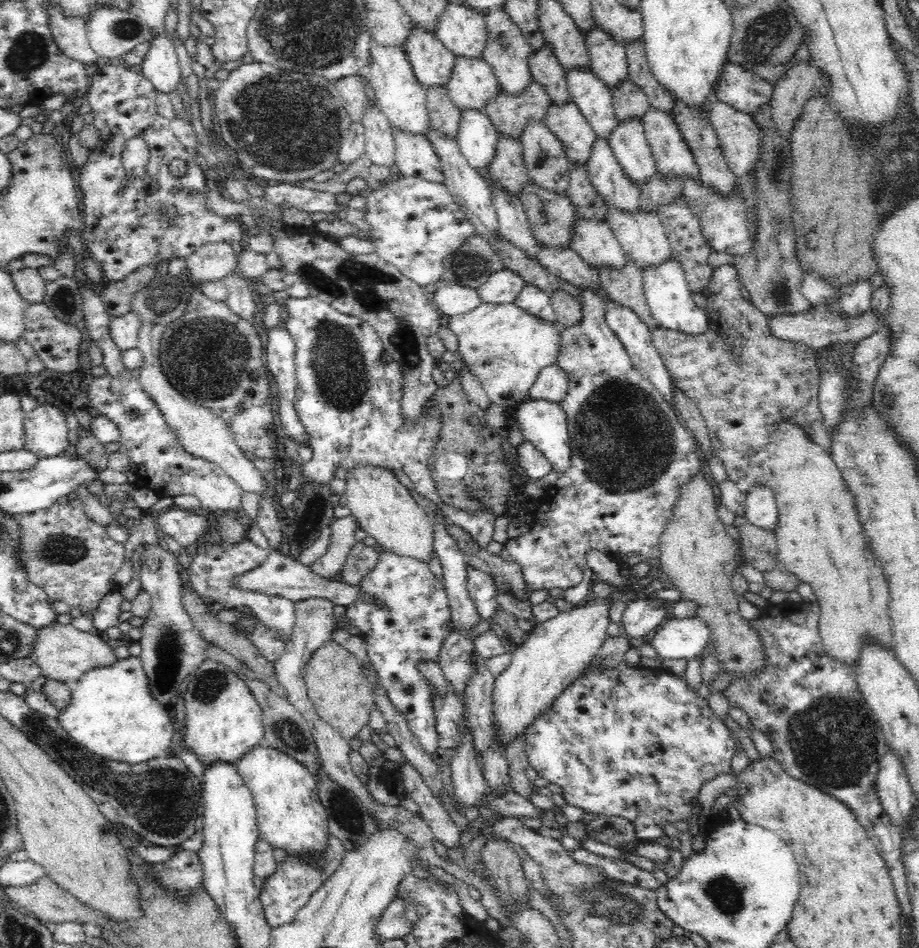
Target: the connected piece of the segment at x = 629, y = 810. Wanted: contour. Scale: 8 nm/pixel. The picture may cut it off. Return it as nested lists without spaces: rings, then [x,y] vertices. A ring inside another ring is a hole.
[[[625,661],[620,662],[617,668],[584,672],[569,688],[566,688],[548,710],[540,712],[540,716],[525,730],[526,753],[529,766],[535,768],[539,776],[546,778],[552,784],[562,788],[561,795],[566,804],[583,808],[585,812],[592,812],[598,816],[622,816],[629,820],[635,828],[636,841],[655,841],[664,836],[664,825],[674,824],[679,820],[688,821],[692,815],[693,801],[697,800],[698,791],[705,782],[713,779],[717,774],[729,773],[732,768],[730,761],[737,752],[736,736],[724,724],[720,716],[713,713],[706,699],[698,696],[697,691],[690,691],[684,678],[678,677],[668,670],[652,670],[640,665],[632,666]]]

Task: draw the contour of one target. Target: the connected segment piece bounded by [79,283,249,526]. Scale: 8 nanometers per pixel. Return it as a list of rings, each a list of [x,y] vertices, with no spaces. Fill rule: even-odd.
[[[80,283],[80,294],[83,298],[83,310],[86,324],[86,330],[90,334],[91,339],[100,347],[103,354],[103,361],[101,364],[106,368],[106,374],[103,376],[93,377],[88,384],[88,398],[90,400],[90,410],[97,411],[99,415],[107,417],[113,424],[118,425],[120,429],[120,440],[118,440],[119,450],[128,455],[131,464],[134,464],[134,469],[137,472],[138,483],[141,487],[152,489],[157,493],[158,498],[164,496],[180,496],[180,494],[190,494],[196,496],[201,502],[201,509],[212,510],[214,513],[227,512],[233,516],[237,516],[242,522],[248,526],[247,517],[243,514],[241,509],[240,498],[243,490],[238,486],[235,480],[232,480],[215,462],[204,460],[203,458],[196,458],[181,447],[179,442],[175,439],[174,433],[169,429],[164,421],[164,416],[160,413],[156,403],[152,400],[141,385],[139,378],[132,376],[131,370],[126,368],[126,365],[121,359],[122,351],[116,347],[116,343],[112,340],[108,324],[111,322],[106,305],[99,295],[99,291],[89,283]]]

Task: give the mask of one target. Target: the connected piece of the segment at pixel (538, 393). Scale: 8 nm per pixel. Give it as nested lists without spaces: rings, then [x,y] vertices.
[[[556,364],[545,366],[529,388],[529,400],[546,400],[559,404],[569,389],[566,373]]]

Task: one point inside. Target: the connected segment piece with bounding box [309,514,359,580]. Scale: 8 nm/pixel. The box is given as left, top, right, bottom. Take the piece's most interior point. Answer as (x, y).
(329, 565)

